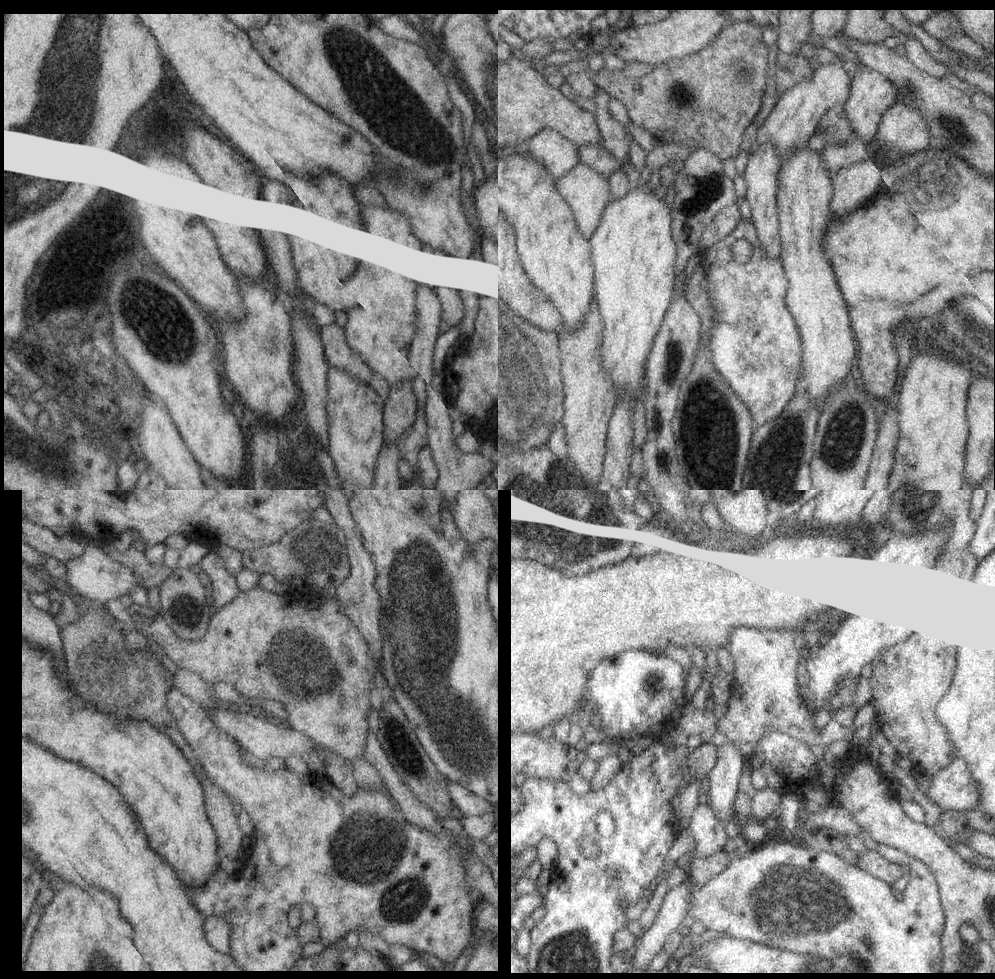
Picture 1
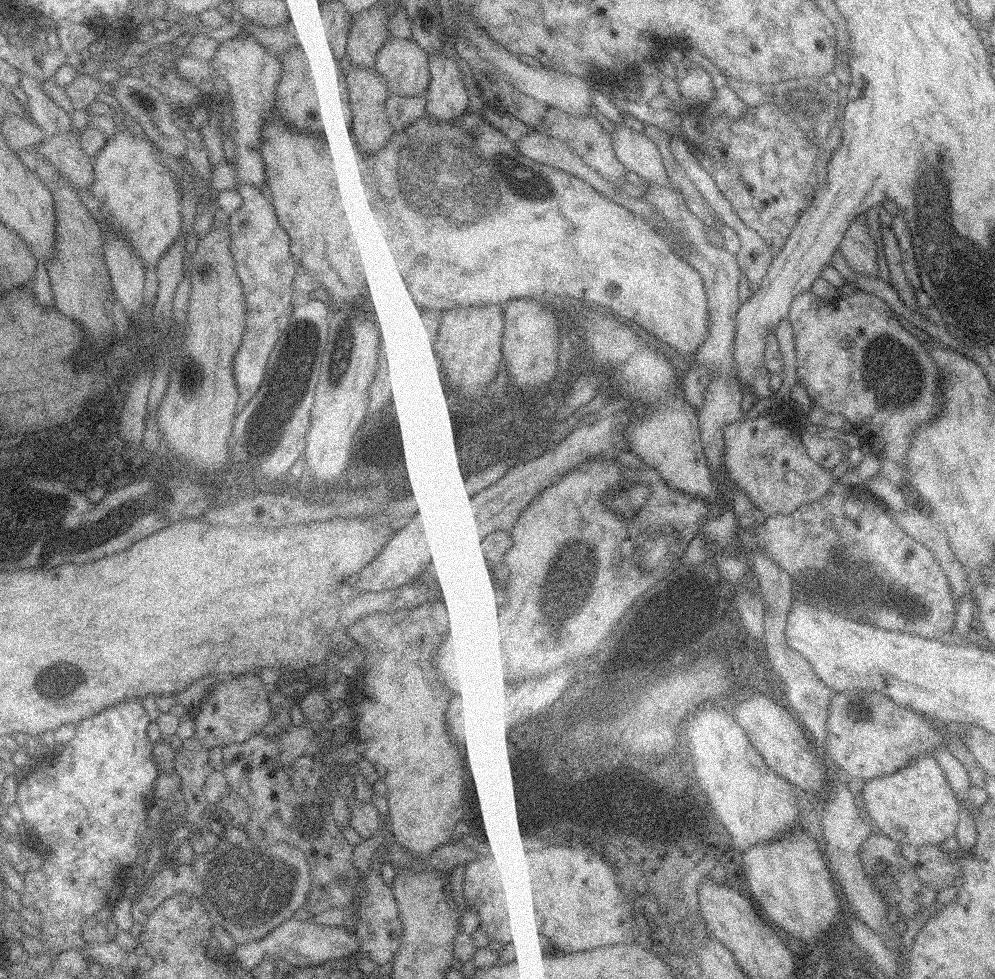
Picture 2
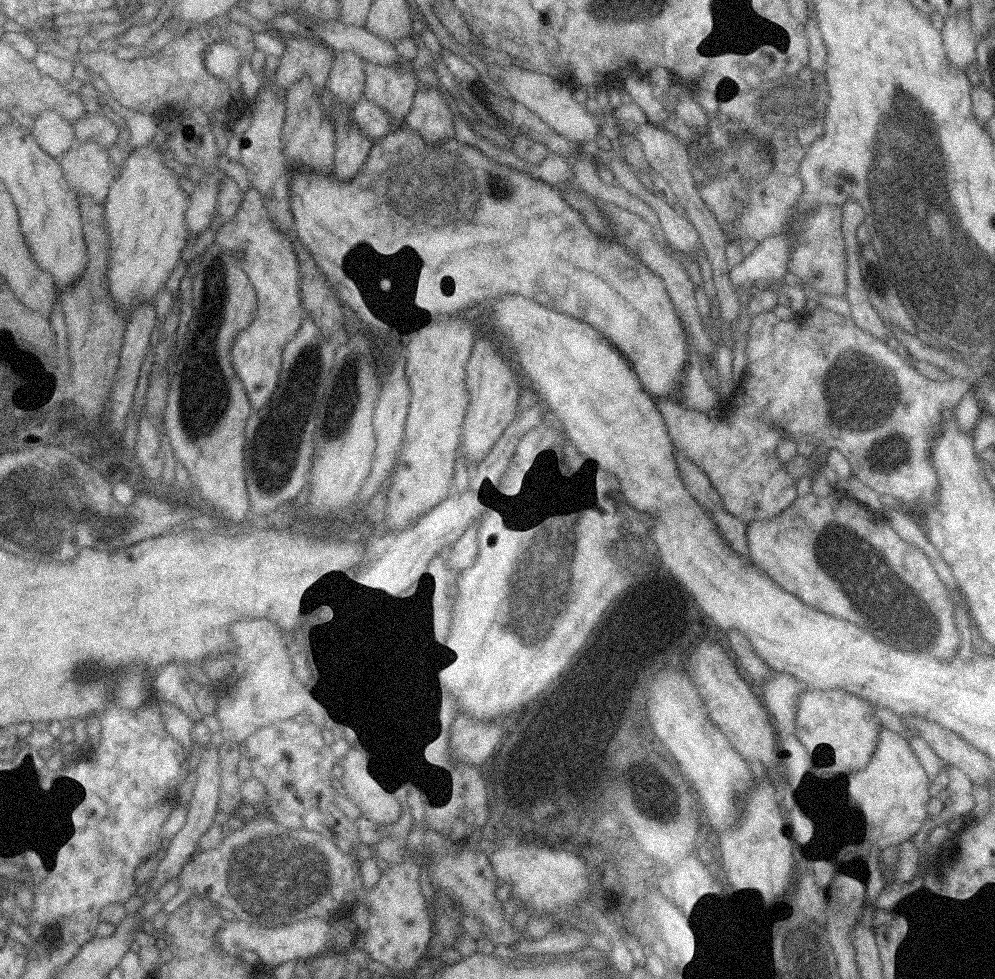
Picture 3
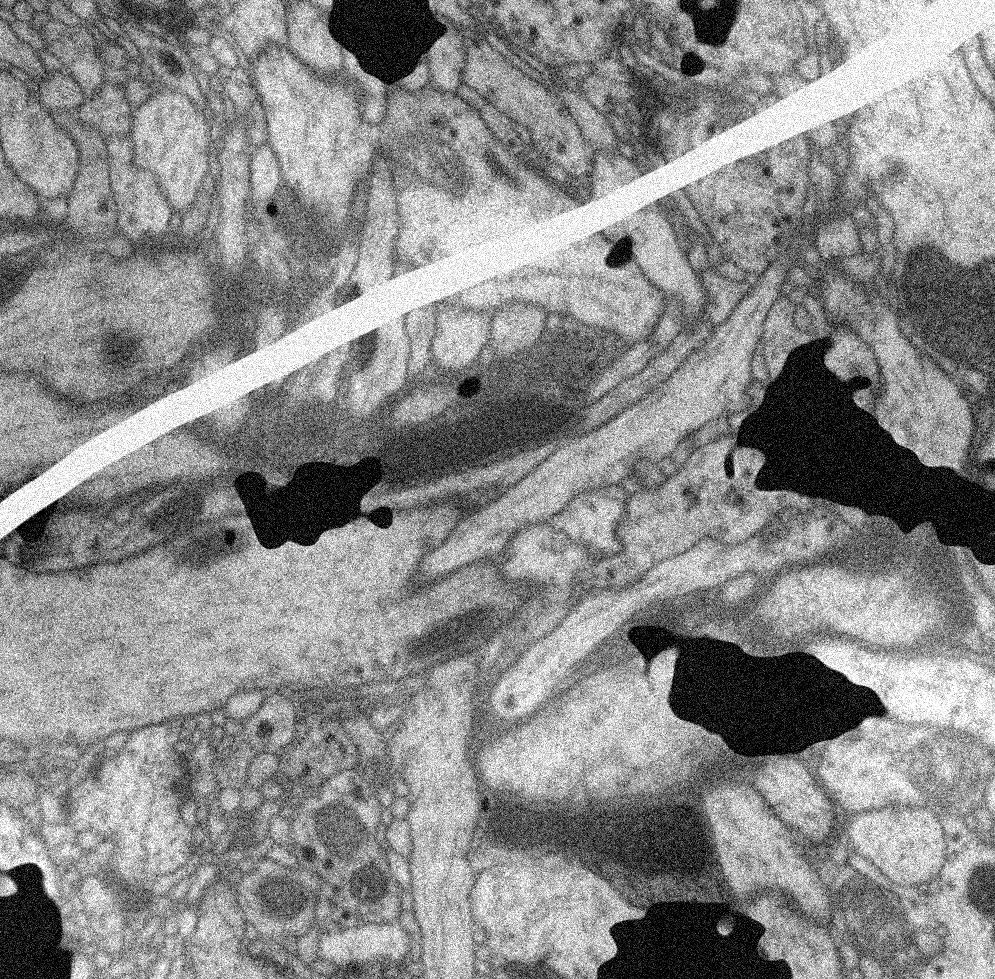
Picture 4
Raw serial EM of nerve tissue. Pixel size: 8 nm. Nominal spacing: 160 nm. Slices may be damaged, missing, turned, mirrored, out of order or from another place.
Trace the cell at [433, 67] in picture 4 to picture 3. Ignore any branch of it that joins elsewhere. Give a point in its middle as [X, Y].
[430, 116]

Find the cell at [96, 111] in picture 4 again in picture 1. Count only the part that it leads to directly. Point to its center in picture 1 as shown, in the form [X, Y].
[589, 193]

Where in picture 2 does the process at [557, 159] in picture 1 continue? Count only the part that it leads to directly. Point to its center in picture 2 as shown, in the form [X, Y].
[20, 133]

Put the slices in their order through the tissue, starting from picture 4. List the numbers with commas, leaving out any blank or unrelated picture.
4, 2, 3, 1

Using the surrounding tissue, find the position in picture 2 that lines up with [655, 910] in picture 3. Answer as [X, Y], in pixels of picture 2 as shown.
[667, 907]

